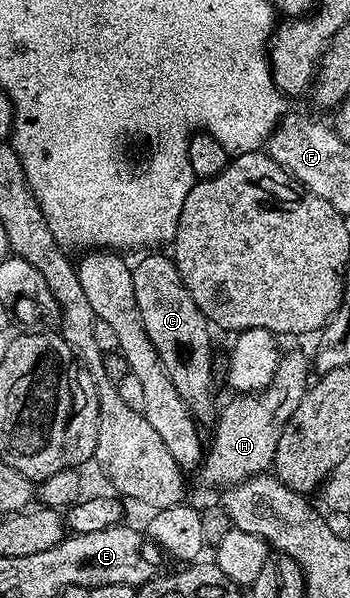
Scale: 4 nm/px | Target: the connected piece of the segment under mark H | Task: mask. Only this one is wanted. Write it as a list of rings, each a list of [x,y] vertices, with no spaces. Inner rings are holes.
[[[287,351],[279,360],[273,379],[263,391],[255,394],[236,394],[227,404],[222,404],[213,424],[215,440],[210,440],[201,464],[203,479],[211,487],[226,489],[237,483],[244,483],[254,475],[262,475],[272,470],[277,453],[277,441],[293,417],[301,397],[305,397],[309,386],[309,355],[303,351]]]

